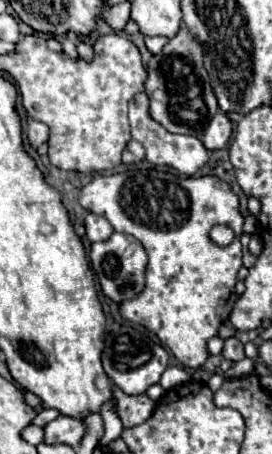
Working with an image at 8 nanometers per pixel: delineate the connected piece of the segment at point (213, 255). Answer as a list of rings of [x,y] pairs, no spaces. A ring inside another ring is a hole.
[[[126,170],[112,176],[96,176],[90,184],[86,184],[80,192],[80,204],[104,218],[110,220],[116,232],[136,236],[148,254],[148,270],[146,270],[146,288],[134,300],[122,302],[120,312],[126,320],[136,322],[152,330],[160,342],[170,348],[170,352],[182,362],[190,364],[190,368],[200,368],[210,358],[208,340],[218,334],[222,322],[228,320],[234,302],[236,302],[236,282],[238,270],[242,268],[242,224],[244,218],[238,210],[238,196],[232,188],[216,176],[178,176],[166,170]],[[216,224],[228,224],[236,238],[230,246],[220,248],[210,242],[208,232]]]

